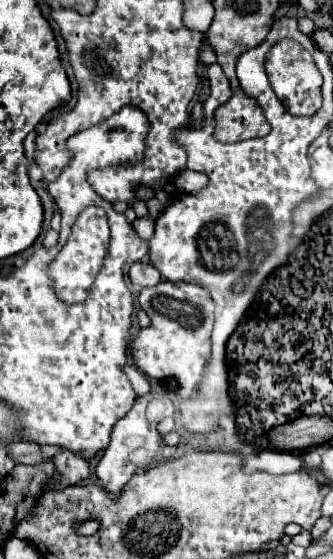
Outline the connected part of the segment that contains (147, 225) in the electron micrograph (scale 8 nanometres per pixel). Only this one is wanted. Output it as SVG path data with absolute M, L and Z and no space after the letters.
M150 217L136 219L136 221L132 223L132 227L136 229L136 233L138 233L143 240L149 240L154 233L154 221L152 221Z

